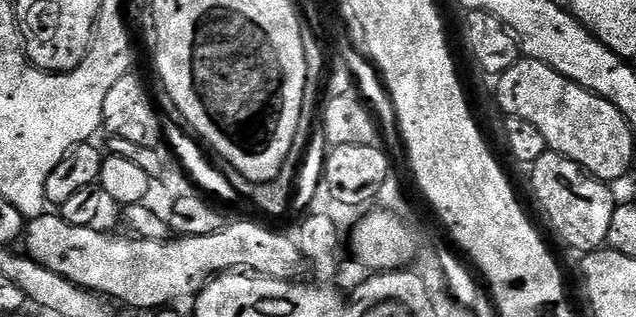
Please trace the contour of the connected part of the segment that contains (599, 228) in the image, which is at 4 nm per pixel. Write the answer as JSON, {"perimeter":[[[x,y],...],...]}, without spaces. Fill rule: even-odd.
{"perimeter":[[[549,151],[534,161],[529,173],[535,199],[542,204],[551,227],[568,248],[579,249],[579,254],[585,255],[606,245],[616,204],[614,193],[610,190],[613,188],[607,182],[599,181],[572,159]]]}

